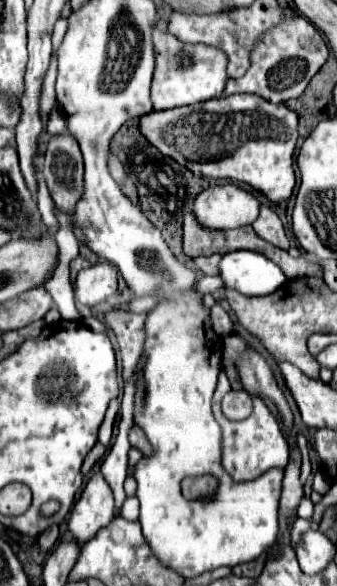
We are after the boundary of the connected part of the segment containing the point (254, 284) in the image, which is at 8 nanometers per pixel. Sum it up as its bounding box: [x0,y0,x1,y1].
[219,250,287,296]

